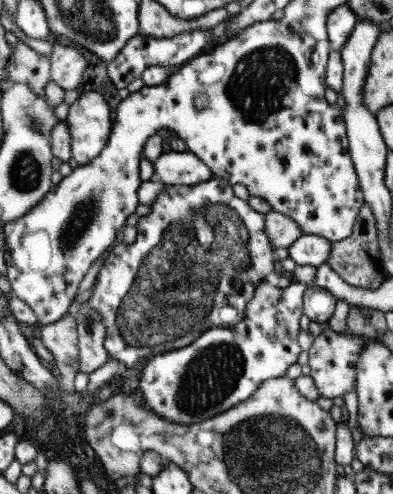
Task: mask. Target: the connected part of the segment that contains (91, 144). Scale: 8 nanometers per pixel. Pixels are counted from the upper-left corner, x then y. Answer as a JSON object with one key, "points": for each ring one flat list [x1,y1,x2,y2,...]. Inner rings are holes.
{"points":[[95,91,81,93,71,104,66,122,71,132,73,158,80,166,101,155,115,125,109,102]]}

